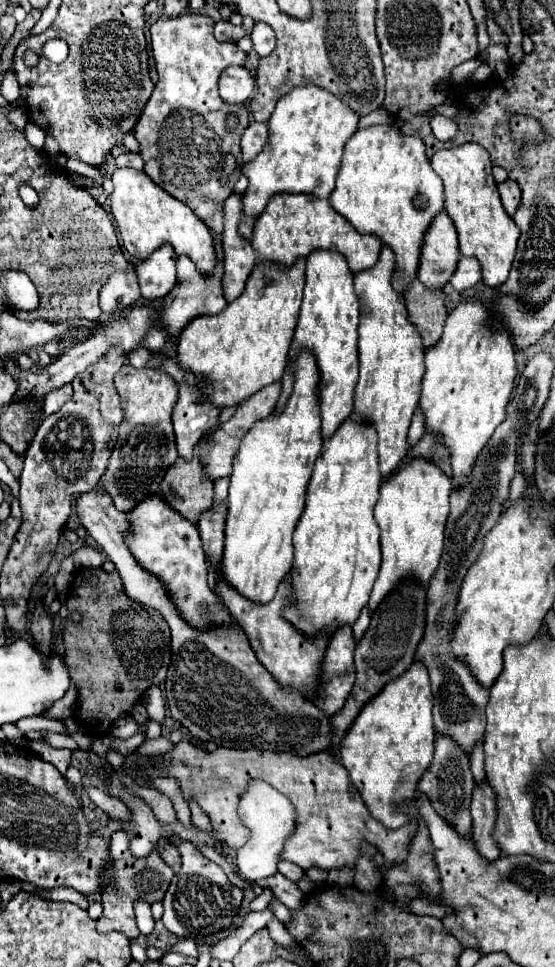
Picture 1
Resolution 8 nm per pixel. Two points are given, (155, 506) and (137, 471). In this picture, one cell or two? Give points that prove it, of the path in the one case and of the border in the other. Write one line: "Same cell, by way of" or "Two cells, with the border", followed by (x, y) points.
Two cells, with the border (126, 514), (128, 512), (131, 512), (131, 509), (134, 509), (135, 505), (138, 505), (139, 501), (142, 501), (145, 497), (160, 492)

